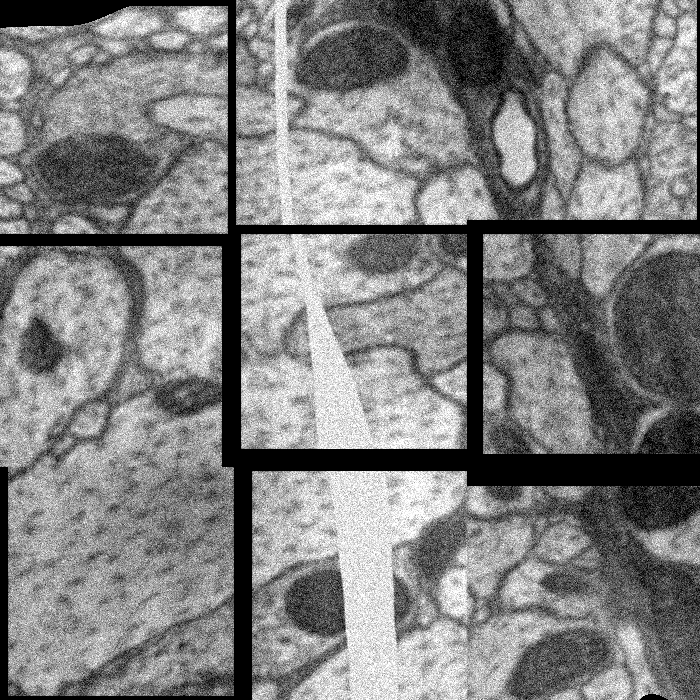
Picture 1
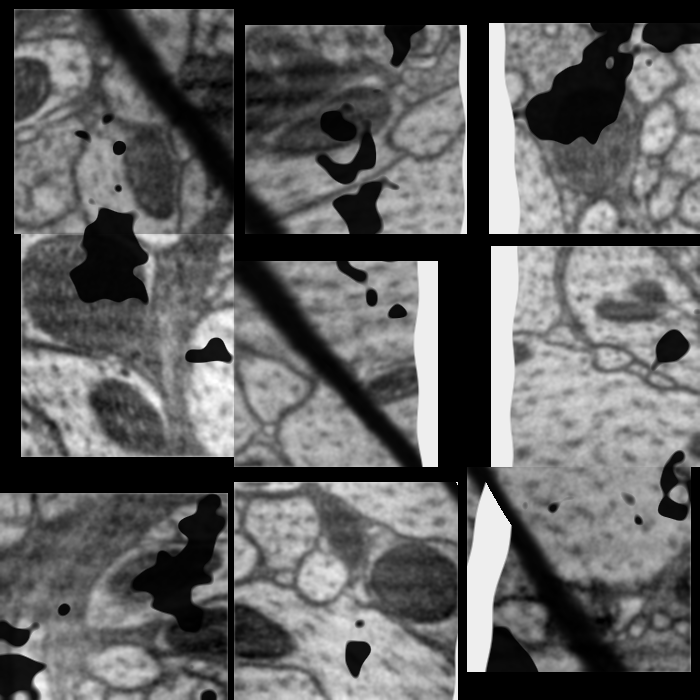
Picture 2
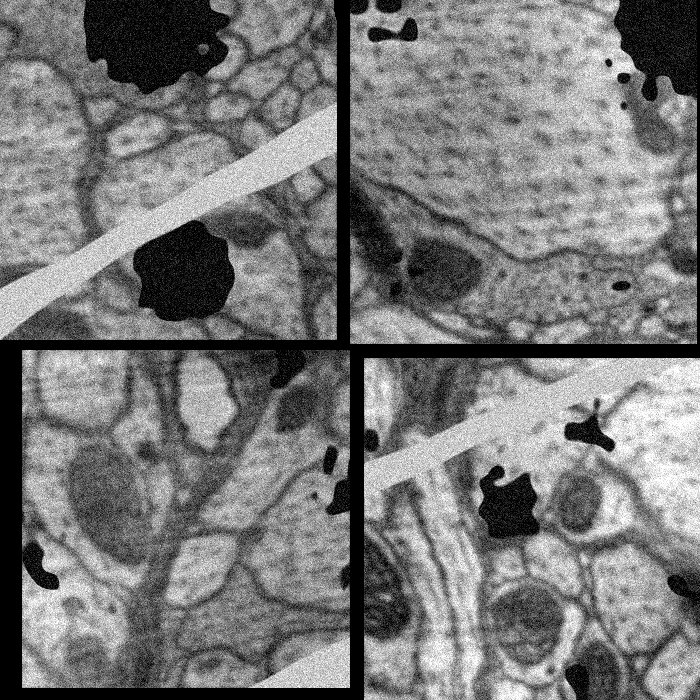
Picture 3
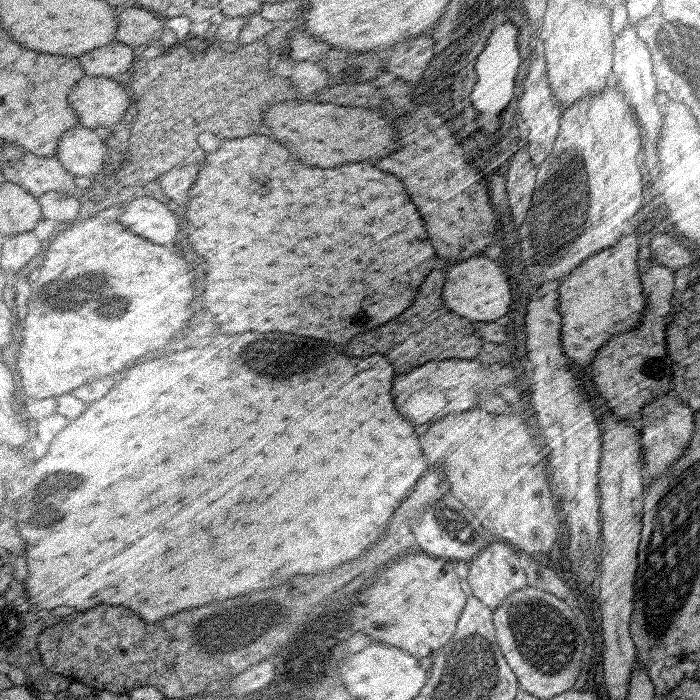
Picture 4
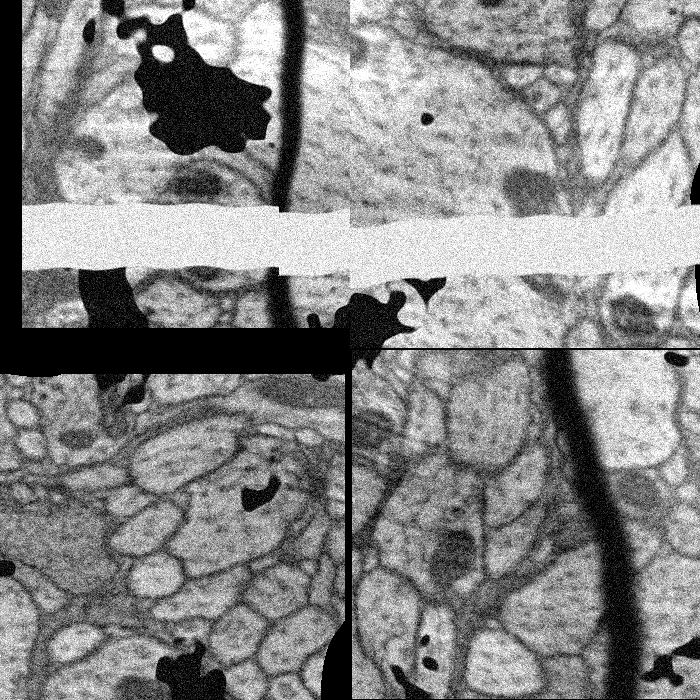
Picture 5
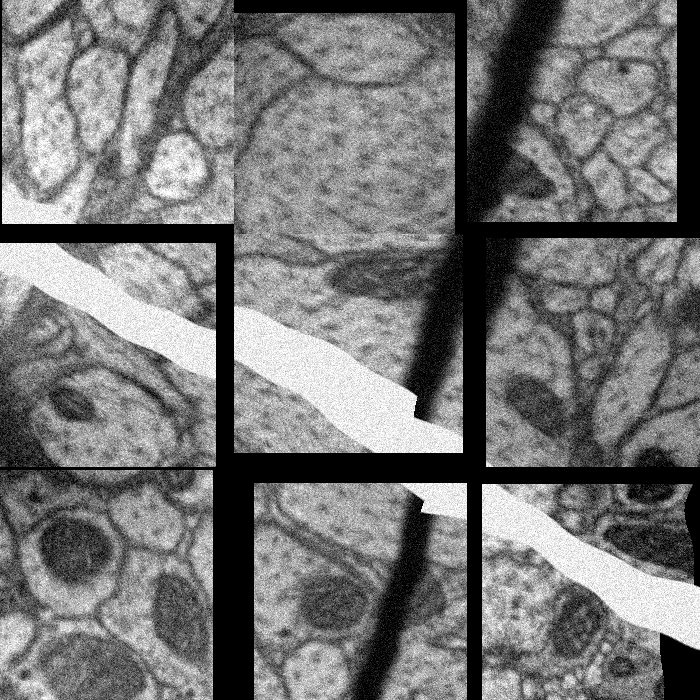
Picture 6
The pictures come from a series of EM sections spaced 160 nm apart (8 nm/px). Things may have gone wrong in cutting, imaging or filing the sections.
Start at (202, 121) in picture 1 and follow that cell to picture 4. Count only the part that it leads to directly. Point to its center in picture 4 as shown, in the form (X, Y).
(322, 135)

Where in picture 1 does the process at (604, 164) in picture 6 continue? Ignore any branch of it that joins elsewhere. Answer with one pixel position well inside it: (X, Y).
(3, 207)

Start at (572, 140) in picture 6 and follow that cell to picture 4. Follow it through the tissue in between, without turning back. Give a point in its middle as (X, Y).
(16, 212)

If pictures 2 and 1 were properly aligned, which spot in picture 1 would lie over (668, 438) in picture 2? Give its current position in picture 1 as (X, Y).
(59, 520)

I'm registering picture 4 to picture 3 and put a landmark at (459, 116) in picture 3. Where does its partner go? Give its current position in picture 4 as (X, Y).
(207, 497)

